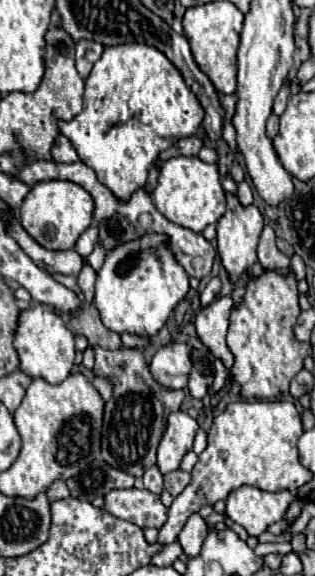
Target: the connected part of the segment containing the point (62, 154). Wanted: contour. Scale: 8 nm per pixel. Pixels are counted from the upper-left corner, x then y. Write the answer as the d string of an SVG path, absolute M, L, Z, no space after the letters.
M58 135L54 145L52 145L52 159L56 163L74 163L78 161L78 153L74 151L72 143L64 137L64 135Z

